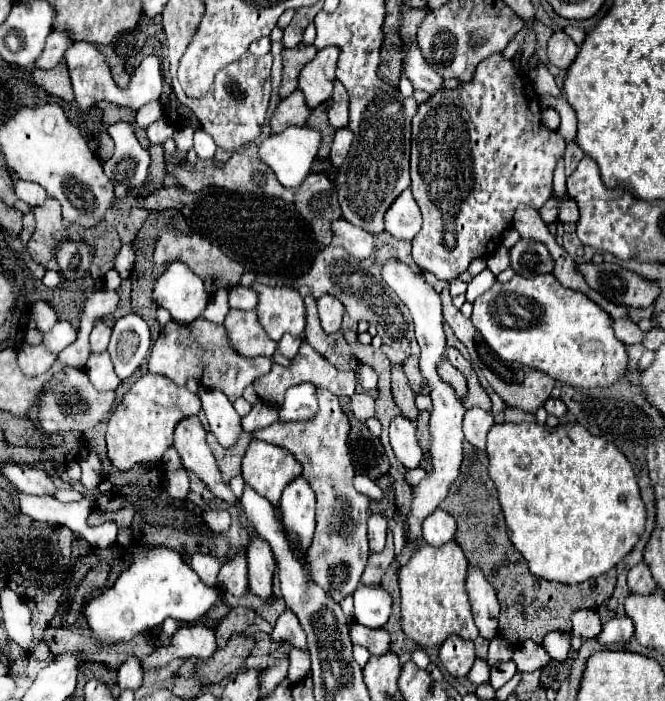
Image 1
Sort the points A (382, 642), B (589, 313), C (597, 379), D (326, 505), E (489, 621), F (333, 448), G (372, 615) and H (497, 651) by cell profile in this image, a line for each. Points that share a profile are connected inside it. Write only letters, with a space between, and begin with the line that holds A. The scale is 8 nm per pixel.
A
B C
D F
E
G
H

